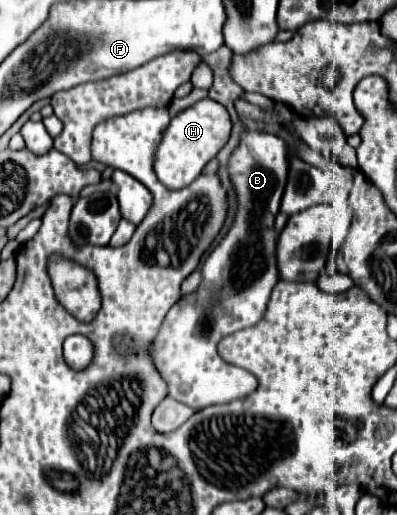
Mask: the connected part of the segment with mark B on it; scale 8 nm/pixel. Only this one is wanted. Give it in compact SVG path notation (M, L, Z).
M247 131L243 135L227 167L239 201L235 223L203 263L201 287L171 307L159 335L145 347L155 369L167 383L169 397L195 411L243 399L257 389L255 375L225 363L217 353L217 343L239 329L259 323L267 309L271 289L279 281L273 221L287 185L287 159L289 147L281 137L261 131Z

